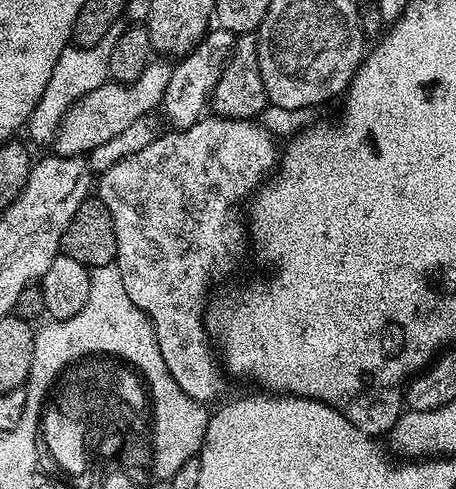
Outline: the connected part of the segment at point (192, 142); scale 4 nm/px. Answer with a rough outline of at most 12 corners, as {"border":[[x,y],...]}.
{"border":[[201,117],[99,176],[115,266],[170,377],[212,405],[204,326],[275,172],[259,122]]}

